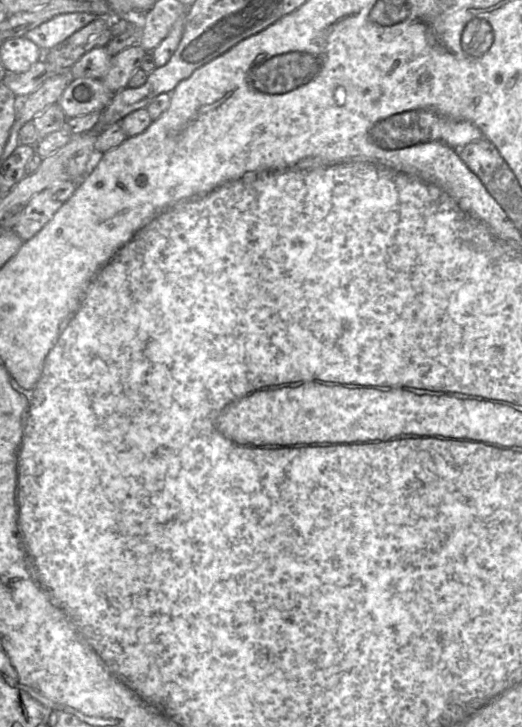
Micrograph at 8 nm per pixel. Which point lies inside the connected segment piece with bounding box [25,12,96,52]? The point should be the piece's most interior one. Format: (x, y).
(56, 30)

